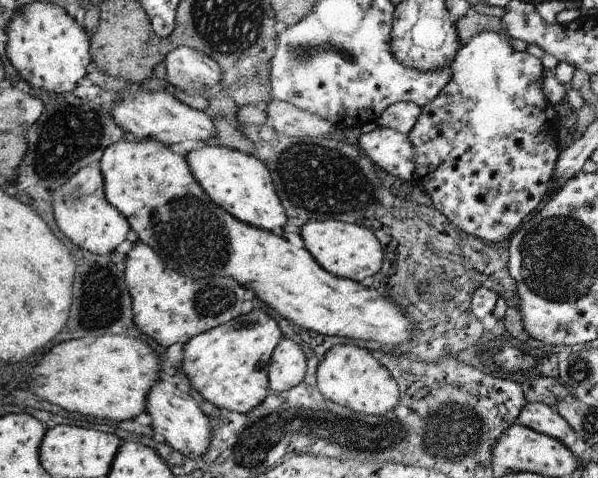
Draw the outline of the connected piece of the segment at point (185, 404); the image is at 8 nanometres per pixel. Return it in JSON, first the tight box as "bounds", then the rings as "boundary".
{"bounds":[145,381,213,459],"boundary":[[[158,381],[154,385],[148,397],[148,408],[145,410],[150,415],[155,433],[160,433],[164,436],[167,448],[180,451],[184,457],[196,459],[202,457],[210,443],[212,443],[213,424],[210,418],[200,409],[200,405],[188,393],[182,393],[178,387],[172,387],[172,384]]]}

